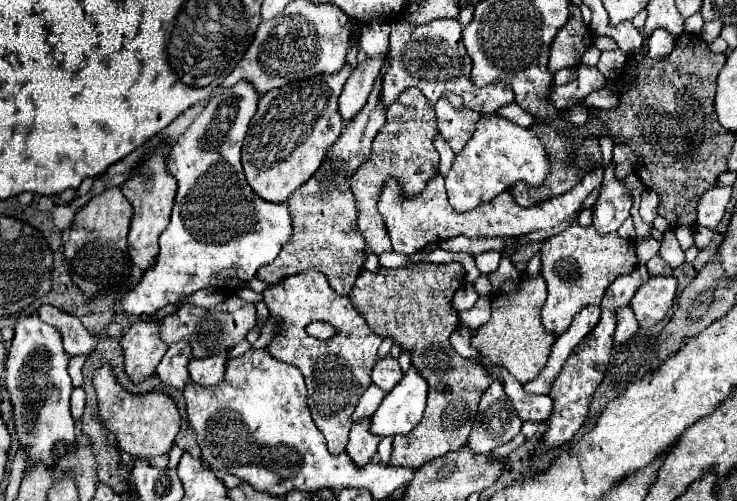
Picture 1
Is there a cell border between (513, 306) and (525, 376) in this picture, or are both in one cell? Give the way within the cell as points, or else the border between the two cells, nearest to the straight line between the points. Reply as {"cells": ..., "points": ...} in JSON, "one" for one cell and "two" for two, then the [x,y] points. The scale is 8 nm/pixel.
{"cells":"one","points":[[515,346]]}

